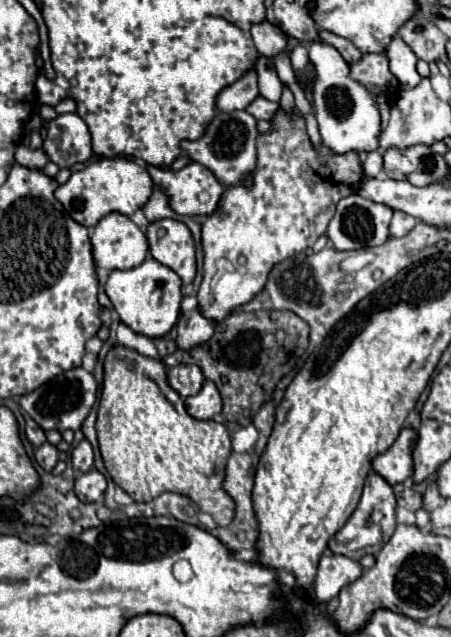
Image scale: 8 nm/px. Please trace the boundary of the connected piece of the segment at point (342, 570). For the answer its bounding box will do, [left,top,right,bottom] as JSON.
[315,555,363,603]

